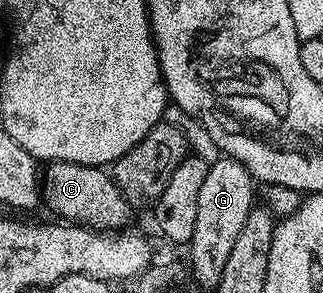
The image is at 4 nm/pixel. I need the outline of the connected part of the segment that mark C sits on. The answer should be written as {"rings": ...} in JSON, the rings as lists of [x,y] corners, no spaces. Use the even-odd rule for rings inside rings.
{"rings":[[[52,161],[50,164],[46,166],[42,170],[41,173],[41,201],[44,206],[48,205],[49,208],[52,209],[53,212],[56,213],[56,218],[62,219],[67,223],[74,223],[77,225],[85,225],[96,231],[118,231],[124,226],[128,224],[127,221],[131,217],[131,213],[133,213],[132,206],[128,205],[127,200],[123,198],[123,193],[119,190],[118,187],[115,186],[115,178],[112,176],[110,172],[106,168],[100,167],[98,165],[78,165],[77,163],[73,163],[72,161]]]}

